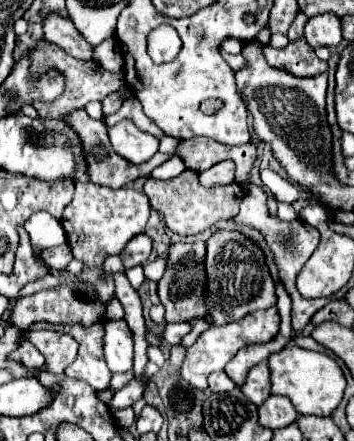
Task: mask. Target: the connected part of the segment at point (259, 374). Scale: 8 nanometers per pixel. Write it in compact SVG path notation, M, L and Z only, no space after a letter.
M262 362L248 372L248 380L242 386L242 392L254 404L262 404L270 396L270 368L268 368L268 362Z

